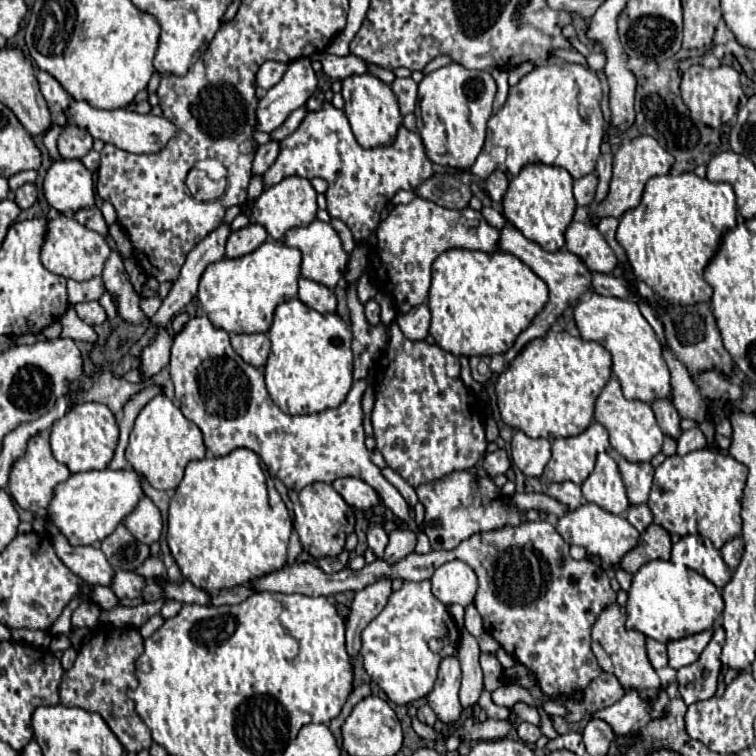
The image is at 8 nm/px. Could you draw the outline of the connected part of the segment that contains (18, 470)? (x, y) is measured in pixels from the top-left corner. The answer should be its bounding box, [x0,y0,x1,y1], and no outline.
[8,435,70,513]

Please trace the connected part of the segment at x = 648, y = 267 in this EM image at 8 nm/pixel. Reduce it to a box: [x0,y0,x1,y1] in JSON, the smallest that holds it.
[616,173,736,305]

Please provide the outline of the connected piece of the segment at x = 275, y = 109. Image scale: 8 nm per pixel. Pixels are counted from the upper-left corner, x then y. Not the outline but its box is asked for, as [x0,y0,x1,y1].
[258,59,318,131]

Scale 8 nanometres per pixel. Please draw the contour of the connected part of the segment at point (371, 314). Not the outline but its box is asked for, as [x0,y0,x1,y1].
[364,299,380,325]

